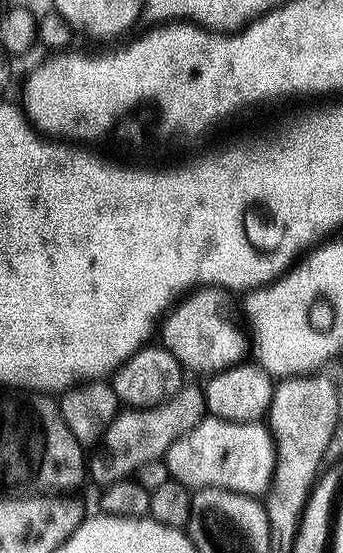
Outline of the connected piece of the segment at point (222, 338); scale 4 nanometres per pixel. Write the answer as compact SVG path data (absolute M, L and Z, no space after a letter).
M220 288L196 289L181 299L162 320L162 346L171 351L177 362L188 372L200 371L203 377L210 377L217 371L227 371L230 367L238 367L248 358L248 332L242 322L239 324L223 308L223 298L225 295Z

